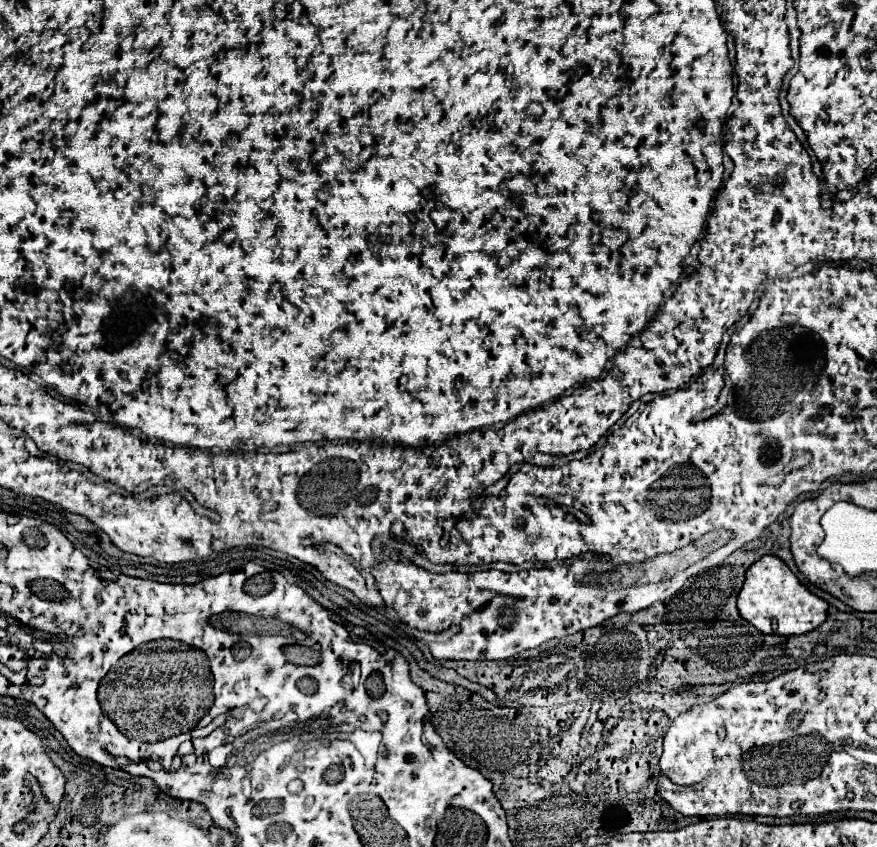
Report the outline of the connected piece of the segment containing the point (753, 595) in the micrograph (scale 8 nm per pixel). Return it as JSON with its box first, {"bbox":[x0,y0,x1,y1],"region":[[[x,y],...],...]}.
{"bbox":[738,555,828,637],"region":[[[764,555],[746,571],[746,579],[738,595],[738,611],[758,631],[790,637],[804,635],[820,627],[826,621],[828,603],[812,595],[782,559],[774,555]]]}

